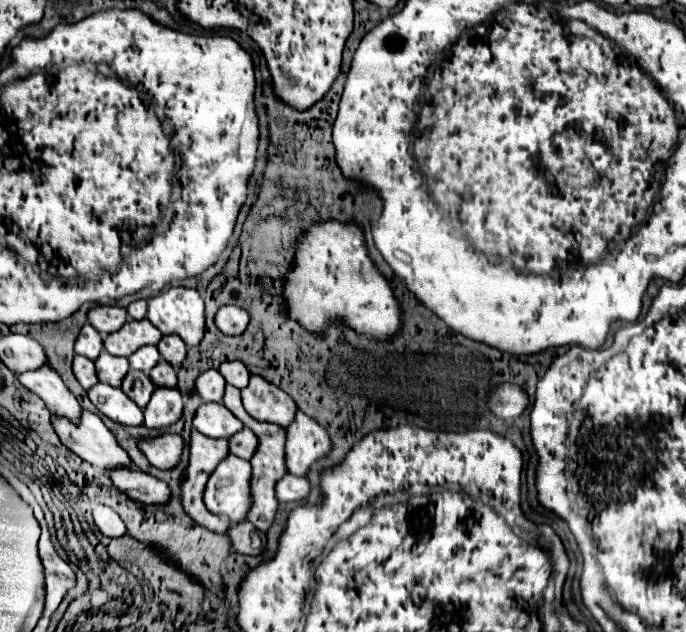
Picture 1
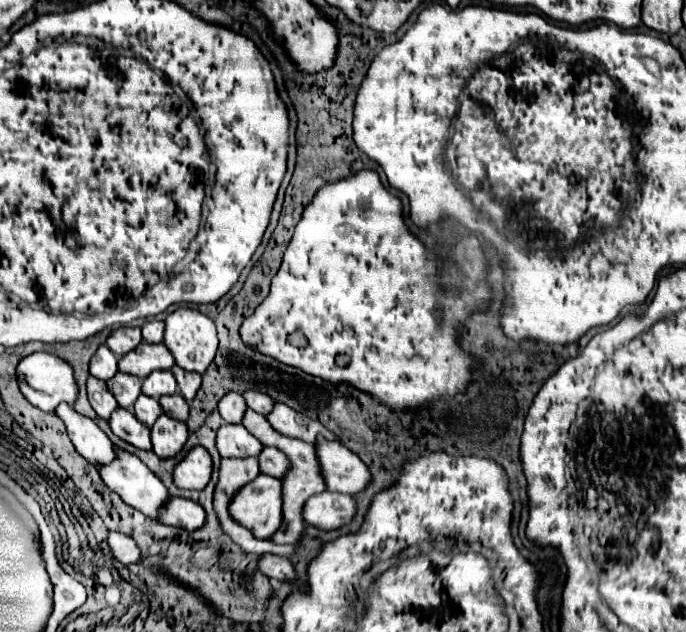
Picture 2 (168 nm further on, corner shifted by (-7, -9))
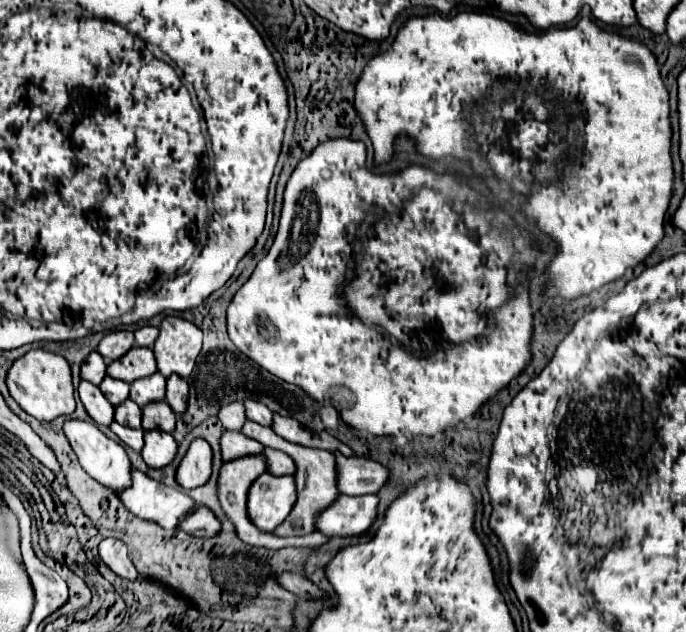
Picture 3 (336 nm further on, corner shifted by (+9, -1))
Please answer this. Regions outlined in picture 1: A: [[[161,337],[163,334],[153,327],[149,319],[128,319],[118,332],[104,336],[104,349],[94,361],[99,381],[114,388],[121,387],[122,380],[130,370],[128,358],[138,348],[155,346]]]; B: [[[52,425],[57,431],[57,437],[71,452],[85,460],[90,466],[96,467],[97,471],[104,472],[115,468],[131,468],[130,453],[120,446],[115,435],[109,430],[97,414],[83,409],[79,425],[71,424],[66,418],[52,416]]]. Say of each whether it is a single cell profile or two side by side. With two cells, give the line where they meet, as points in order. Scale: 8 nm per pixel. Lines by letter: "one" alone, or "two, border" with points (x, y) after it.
A: two, border (104, 350), (110, 354), (123, 356), (127, 359)
B: one

